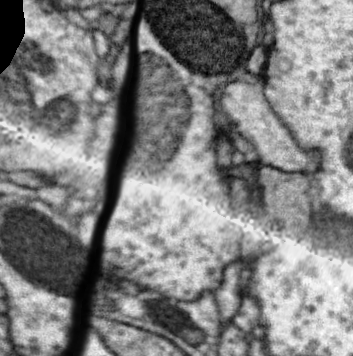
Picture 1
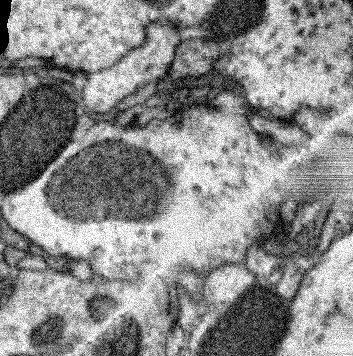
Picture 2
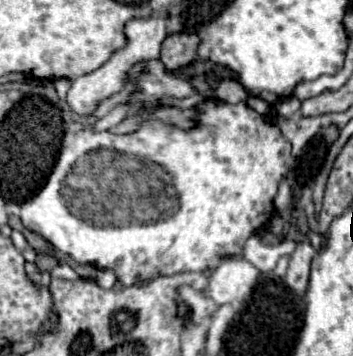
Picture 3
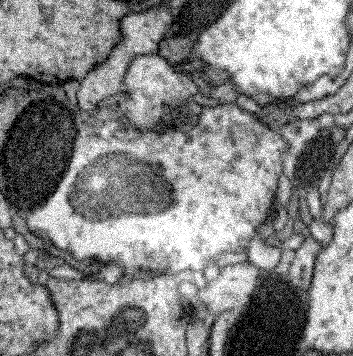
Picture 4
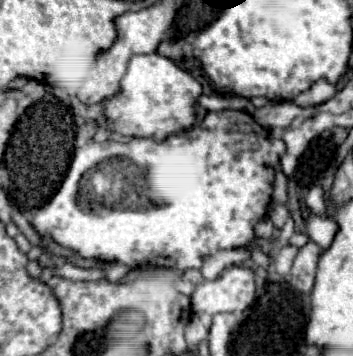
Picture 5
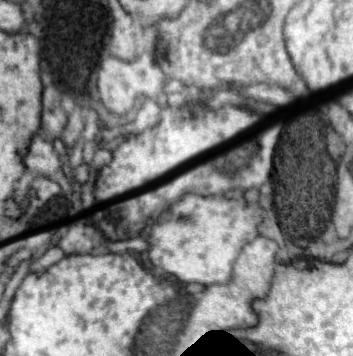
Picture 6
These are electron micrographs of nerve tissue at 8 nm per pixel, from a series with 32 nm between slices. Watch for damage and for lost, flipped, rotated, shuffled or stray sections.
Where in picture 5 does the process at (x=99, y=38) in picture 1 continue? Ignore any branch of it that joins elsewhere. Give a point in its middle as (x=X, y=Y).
(x=71, y=272)

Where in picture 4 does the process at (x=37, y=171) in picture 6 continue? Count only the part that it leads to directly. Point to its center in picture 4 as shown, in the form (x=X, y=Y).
(x=323, y=232)

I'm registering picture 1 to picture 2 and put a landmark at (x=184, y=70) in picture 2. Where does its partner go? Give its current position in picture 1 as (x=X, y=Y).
(x=271, y=184)

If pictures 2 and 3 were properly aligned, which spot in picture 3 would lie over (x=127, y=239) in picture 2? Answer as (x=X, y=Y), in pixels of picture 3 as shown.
(x=147, y=247)

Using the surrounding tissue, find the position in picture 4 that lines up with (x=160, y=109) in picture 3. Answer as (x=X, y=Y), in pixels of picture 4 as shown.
(x=162, y=108)

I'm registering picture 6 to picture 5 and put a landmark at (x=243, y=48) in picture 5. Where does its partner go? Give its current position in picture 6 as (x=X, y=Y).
(x=112, y=298)

